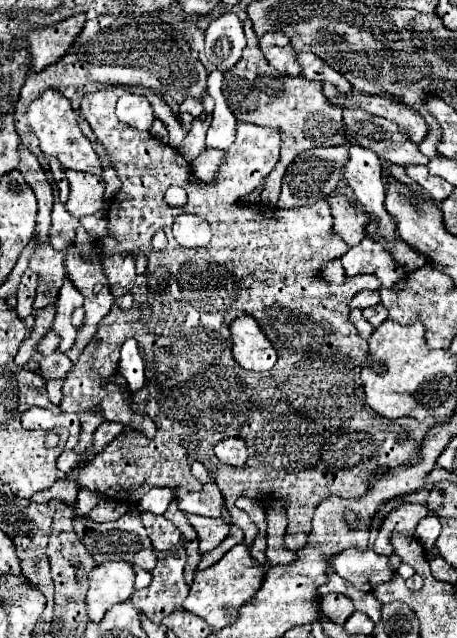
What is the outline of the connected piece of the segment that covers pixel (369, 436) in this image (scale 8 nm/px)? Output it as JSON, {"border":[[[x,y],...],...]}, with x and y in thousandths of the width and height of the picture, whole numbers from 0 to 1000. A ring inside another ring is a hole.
{"border":[[[225,138],[225,141],[212,141],[212,144],[186,147],[182,157],[177,157],[177,179],[182,179],[186,188],[199,194],[199,201],[204,201],[212,219],[230,229],[234,241],[239,241],[243,251],[247,251],[247,263],[256,263],[256,276],[260,276],[265,285],[269,285],[265,298],[260,298],[256,307],[247,310],[252,317],[243,313],[243,320],[239,320],[239,326],[243,326],[243,367],[252,370],[260,389],[265,389],[265,392],[278,392],[278,395],[282,395],[287,389],[309,389],[313,395],[326,392],[322,376],[330,376],[330,370],[335,370],[339,361],[361,361],[370,379],[365,379],[365,389],[357,389],[357,392],[335,392],[335,389],[330,389],[330,395],[322,395],[326,404],[330,404],[330,414],[326,414],[322,426],[309,429],[309,433],[295,429],[295,423],[287,420],[287,411],[265,408],[265,395],[260,395],[260,392],[247,395],[243,401],[208,398],[208,401],[221,408],[225,429],[234,433],[234,445],[239,445],[239,451],[243,451],[243,461],[247,461],[247,464],[287,461],[287,464],[295,467],[295,473],[291,473],[287,486],[278,486],[278,489],[269,489],[260,480],[247,480],[243,489],[239,489],[239,495],[230,495],[230,498],[217,505],[208,533],[186,545],[186,552],[177,555],[173,567],[155,577],[155,583],[147,586],[147,592],[142,592],[142,599],[138,599],[138,633],[133,633],[138,647],[123,650],[109,643],[74,636],[48,652],[48,668],[61,674],[114,674],[118,665],[140,668],[151,674],[151,685],[140,707],[160,705],[171,696],[177,676],[175,658],[168,649],[173,649],[173,646],[186,646],[186,643],[208,643],[208,639],[217,639],[217,643],[225,646],[225,655],[230,655],[230,658],[239,658],[239,661],[260,661],[260,665],[269,665],[269,668],[282,668],[282,671],[291,671],[291,674],[304,674],[304,677],[309,677],[313,683],[322,683],[322,687],[313,687],[313,683],[304,683],[304,680],[295,680],[295,677],[282,680],[282,671],[274,671],[239,699],[230,699],[230,702],[204,718],[204,724],[195,724],[186,734],[173,737],[173,746],[168,746],[173,752],[168,752],[168,759],[177,759],[177,762],[186,762],[186,765],[195,765],[195,768],[212,768],[212,771],[221,771],[221,774],[234,777],[234,781],[256,781],[256,784],[278,784],[278,787],[300,790],[300,787],[309,784],[309,777],[313,777],[322,768],[330,768],[330,765],[357,763],[405,765],[414,770],[440,768],[444,760],[418,740],[418,727],[422,727],[427,721],[435,721],[440,727],[449,727],[449,734],[453,734],[453,737],[462,740],[462,746],[466,746],[466,755],[479,762],[479,768],[484,768],[484,774],[488,774],[488,784],[492,784],[492,796],[497,796],[505,809],[505,823],[514,823],[532,832],[536,840],[534,851],[540,853],[540,856],[554,853],[562,842],[565,831],[549,813],[532,813],[532,799],[514,793],[514,784],[527,781],[527,777],[549,781],[549,784],[571,784],[571,787],[584,787],[584,784],[597,784],[597,781],[637,781],[637,793],[632,793],[632,799],[628,799],[626,806],[628,829],[621,840],[621,853],[632,862],[646,865],[646,862],[663,859],[667,850],[641,850],[639,840],[646,840],[646,837],[676,837],[676,834],[681,834],[685,803],[689,803],[689,796],[694,796],[698,787],[707,787],[707,784],[720,781],[720,777],[790,781],[790,777],[803,771],[803,765],[807,765],[807,762],[803,762],[807,752],[812,752],[825,740],[847,740],[847,737],[860,737],[860,734],[899,727],[899,721],[908,718],[908,705],[912,705],[912,699],[917,699],[921,690],[926,690],[926,680],[934,680],[939,671],[943,671],[947,665],[956,665],[956,658],[926,658],[926,661],[917,661],[917,658],[908,658],[908,655],[847,658],[847,655],[838,655],[834,649],[816,646],[816,643],[803,636],[803,630],[799,630],[799,614],[794,614],[794,599],[790,599],[790,574],[794,574],[794,567],[799,567],[799,561],[803,561],[803,533],[794,533],[794,530],[786,527],[781,514],[777,514],[772,505],[764,502],[764,489],[768,489],[768,486],[764,486],[764,473],[768,473],[768,467],[772,467],[781,458],[790,458],[794,451],[799,451],[799,455],[829,455],[829,451],[834,451],[834,439],[825,439],[825,433],[812,433],[812,429],[786,429],[786,433],[759,436],[746,448],[733,448],[733,445],[707,442],[707,439],[698,436],[702,414],[724,411],[724,408],[733,408],[733,404],[746,404],[746,401],[764,392],[764,386],[751,379],[751,373],[746,373],[737,364],[729,364],[729,339],[724,339],[720,323],[711,320],[711,313],[694,313],[689,320],[650,323],[650,326],[628,326],[628,329],[615,329],[615,326],[602,326],[602,329],[597,329],[593,323],[580,323],[580,320],[558,320],[558,323],[523,323],[523,320],[519,320],[523,310],[549,304],[549,301],[580,282],[580,276],[602,263],[602,257],[606,257],[606,251],[611,251],[611,226],[615,226],[615,223],[611,223],[611,207],[602,207],[602,204],[593,204],[593,201],[575,201],[575,197],[554,197],[554,194],[540,194],[540,191],[523,191],[523,194],[519,194],[519,216],[514,216],[514,223],[505,226],[505,232],[492,237],[492,252],[473,276],[473,285],[466,288],[455,288],[453,285],[431,288],[431,285],[427,285],[427,276],[422,276],[422,270],[418,270],[414,254],[405,254],[400,245],[396,245],[383,232],[374,232],[374,229],[365,229],[365,226],[352,226],[352,223],[339,219],[326,207],[309,207],[309,204],[287,201],[282,194],[269,194],[269,191],[252,182],[252,160],[256,160],[256,154],[260,154],[260,150],[256,150],[256,141],[252,141],[252,138]],[[376,290],[394,292],[409,301],[409,320],[400,323],[400,332],[422,332],[422,335],[409,334],[414,335],[414,357],[409,357],[409,354],[405,354],[405,361],[392,357],[392,367],[387,367],[387,370],[381,367],[381,373],[379,364],[374,364],[374,348],[379,348],[383,339],[398,334],[398,328],[374,326],[374,323],[357,313],[357,298],[365,298],[365,292]],[[435,364],[466,364],[462,379],[457,376],[457,379],[449,382],[453,386],[435,382]],[[497,470],[510,470],[510,473],[505,473],[505,492],[510,492],[510,498],[532,495],[532,498],[519,498],[519,502],[505,508],[510,536],[505,536],[505,524],[497,524]],[[278,530],[295,530],[295,533],[300,533],[300,539],[304,539],[304,545],[309,545],[309,555],[313,555],[313,564],[317,564],[322,602],[317,602],[313,611],[304,611],[304,614],[295,614],[295,618],[287,618],[282,611],[269,611],[269,608],[256,602],[256,596],[252,596],[252,586],[256,586],[256,580],[260,580],[260,545],[265,545],[265,539],[269,539]],[[475,718],[479,718],[488,727],[501,727],[501,730],[532,730],[532,727],[536,727],[536,730],[532,730],[532,734],[488,734],[488,727],[484,727]]]}

